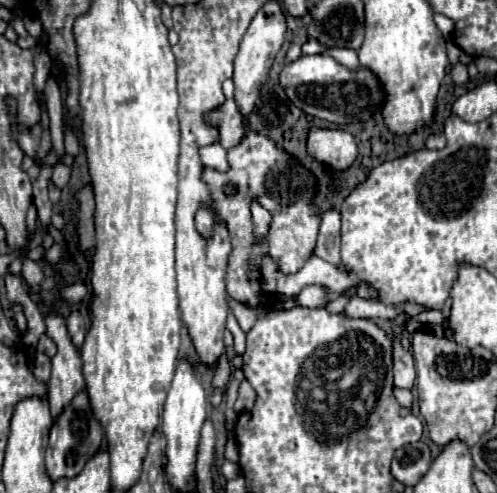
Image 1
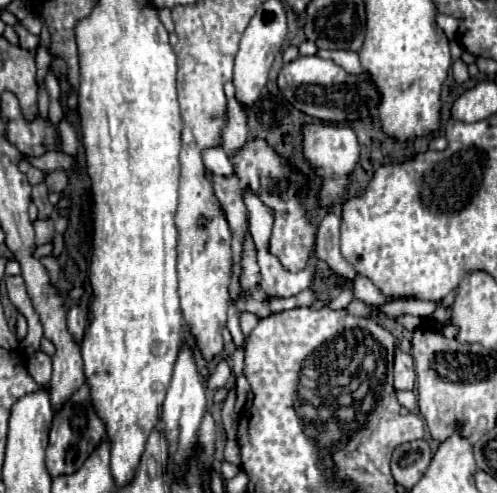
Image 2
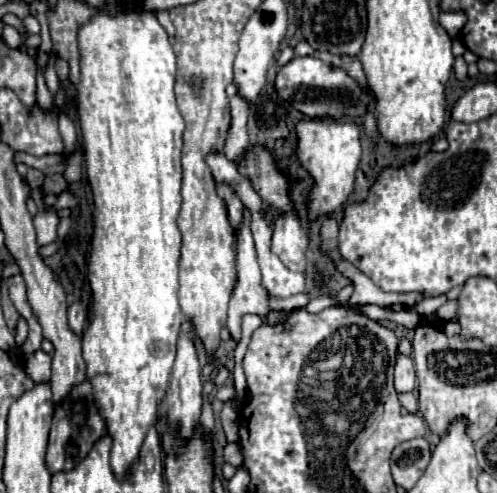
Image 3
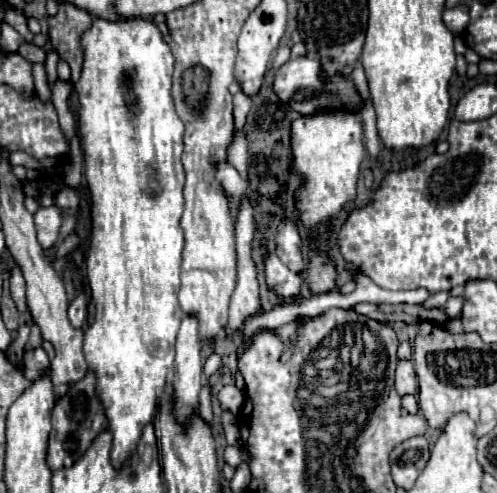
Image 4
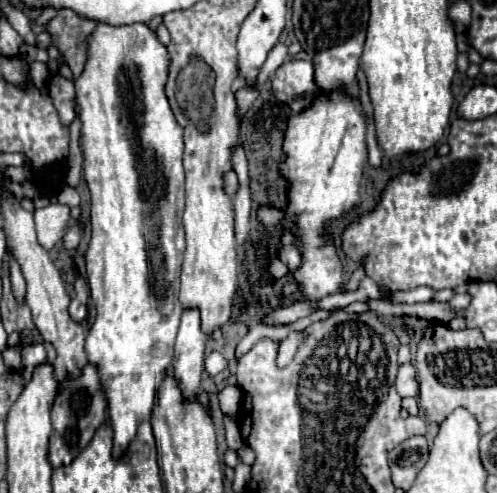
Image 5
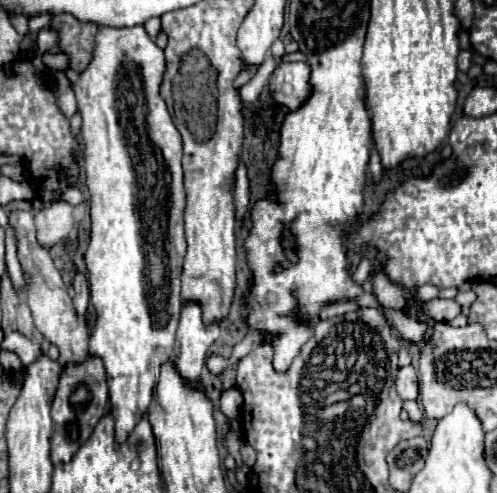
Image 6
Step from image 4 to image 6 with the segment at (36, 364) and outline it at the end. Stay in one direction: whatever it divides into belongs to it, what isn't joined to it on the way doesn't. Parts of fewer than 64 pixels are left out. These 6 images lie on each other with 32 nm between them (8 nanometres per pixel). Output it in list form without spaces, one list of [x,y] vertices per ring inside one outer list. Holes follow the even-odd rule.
[[[12,332],[4,338],[2,348],[16,352],[20,356],[24,368],[28,368],[32,362],[36,362],[44,354],[40,332],[34,332],[34,336],[30,336],[30,338],[20,334],[20,332]]]

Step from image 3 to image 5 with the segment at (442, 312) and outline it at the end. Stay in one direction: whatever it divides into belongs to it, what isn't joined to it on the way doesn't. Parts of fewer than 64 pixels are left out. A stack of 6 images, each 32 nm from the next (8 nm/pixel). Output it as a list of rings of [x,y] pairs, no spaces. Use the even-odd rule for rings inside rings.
[[[456,294],[448,304],[450,304],[450,308],[452,308],[452,312],[462,312],[470,303],[472,297],[467,294]]]

